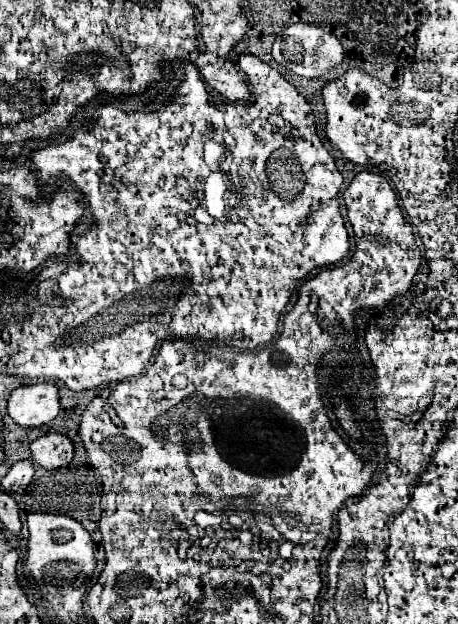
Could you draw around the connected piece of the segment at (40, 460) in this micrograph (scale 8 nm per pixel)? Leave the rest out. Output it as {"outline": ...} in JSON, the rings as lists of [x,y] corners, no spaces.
{"outline":[[[43,434],[31,442],[31,460],[47,470],[67,466],[73,458],[73,444],[63,434]]]}

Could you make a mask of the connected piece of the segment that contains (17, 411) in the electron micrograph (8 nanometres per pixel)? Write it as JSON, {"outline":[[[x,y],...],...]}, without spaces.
{"outline":[[[53,382],[15,388],[7,400],[7,412],[19,426],[43,426],[59,414],[59,392]]]}

